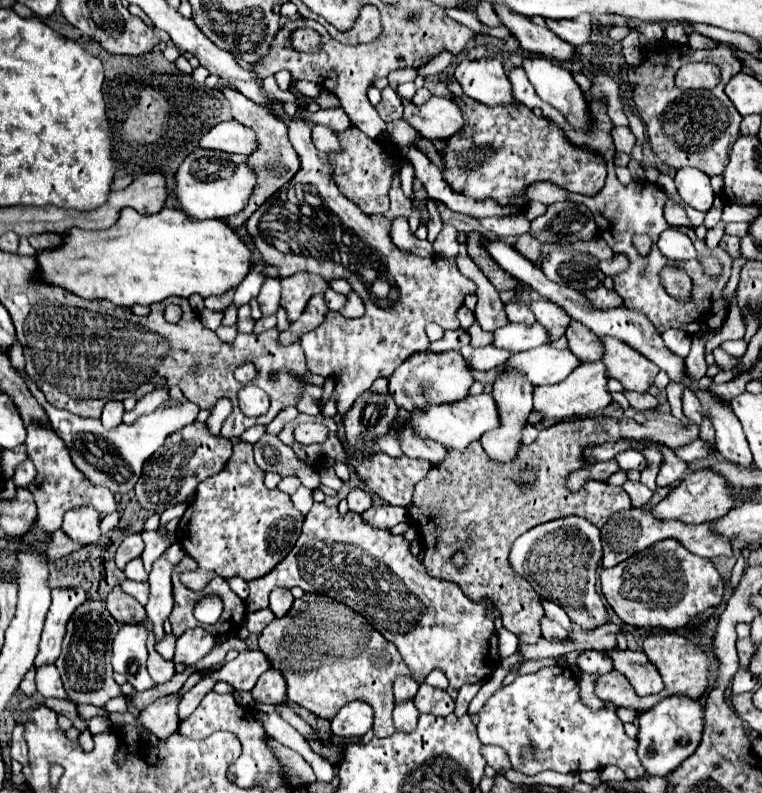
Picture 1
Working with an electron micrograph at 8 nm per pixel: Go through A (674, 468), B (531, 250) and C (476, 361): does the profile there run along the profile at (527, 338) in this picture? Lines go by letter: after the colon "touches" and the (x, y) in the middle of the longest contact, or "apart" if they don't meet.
A: apart
B: apart
C: touches (503, 347)

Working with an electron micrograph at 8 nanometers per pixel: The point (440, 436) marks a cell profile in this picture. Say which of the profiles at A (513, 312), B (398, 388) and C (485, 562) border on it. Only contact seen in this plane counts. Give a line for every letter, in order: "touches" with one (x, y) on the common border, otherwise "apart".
A: apart
B: touches (439, 404)
C: touches (462, 449)

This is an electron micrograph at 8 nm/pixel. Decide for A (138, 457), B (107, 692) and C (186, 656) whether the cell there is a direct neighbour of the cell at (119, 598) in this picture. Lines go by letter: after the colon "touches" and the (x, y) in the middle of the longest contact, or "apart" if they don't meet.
A: apart
B: touches (109, 612)
C: apart

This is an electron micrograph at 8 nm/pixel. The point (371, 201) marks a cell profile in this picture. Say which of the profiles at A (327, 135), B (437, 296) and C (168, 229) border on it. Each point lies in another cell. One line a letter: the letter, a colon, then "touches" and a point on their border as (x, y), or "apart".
A: touches (340, 146)
B: touches (353, 201)
C: apart

